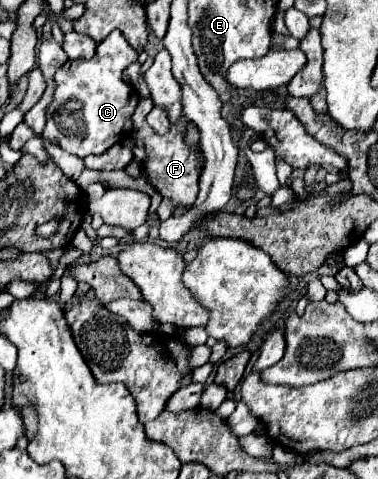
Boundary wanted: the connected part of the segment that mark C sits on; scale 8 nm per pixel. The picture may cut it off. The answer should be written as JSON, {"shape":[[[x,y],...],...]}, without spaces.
{"shape":[[[112,31],[102,43],[96,45],[96,53],[92,59],[78,59],[78,61],[66,61],[56,73],[54,73],[54,99],[46,107],[46,127],[42,131],[42,137],[50,143],[56,143],[64,151],[86,157],[90,153],[100,155],[108,151],[114,143],[120,141],[124,133],[133,128],[132,115],[139,101],[136,90],[124,81],[124,69],[137,61],[138,52],[133,49],[120,31]]]}

